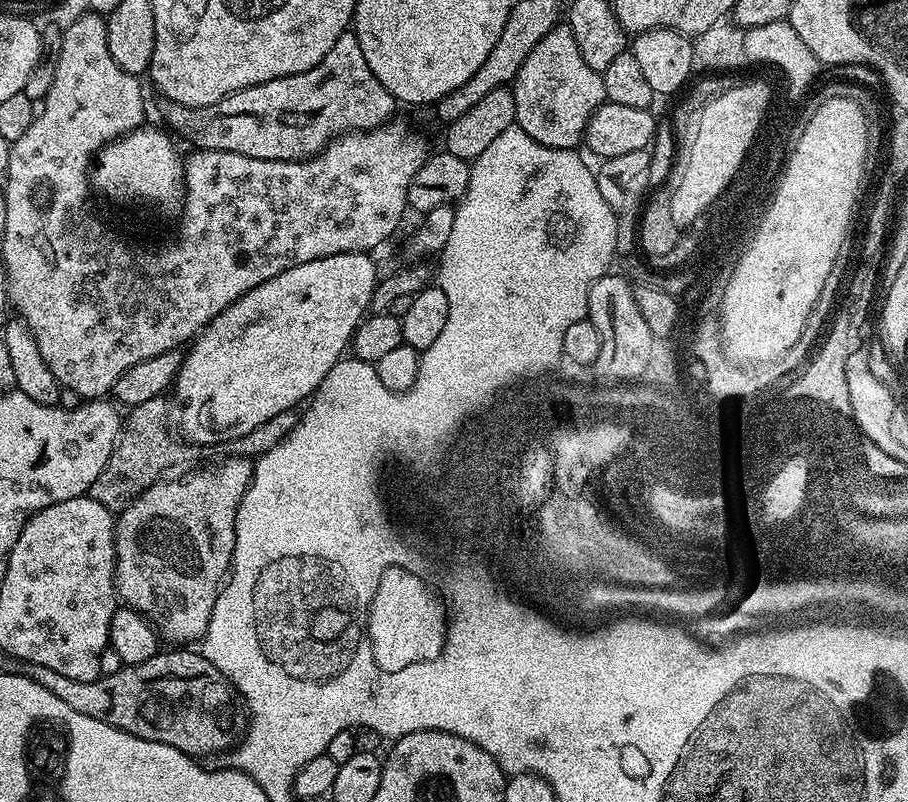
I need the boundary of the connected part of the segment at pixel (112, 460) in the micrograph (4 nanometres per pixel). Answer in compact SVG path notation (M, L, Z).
M164 396L150 398L150 402L142 402L138 406L127 409L126 419L123 421L120 439L117 440L102 474L94 478L90 495L102 506L106 506L113 514L131 495L148 484L156 472L171 463L176 456L179 439L168 429L168 404Z

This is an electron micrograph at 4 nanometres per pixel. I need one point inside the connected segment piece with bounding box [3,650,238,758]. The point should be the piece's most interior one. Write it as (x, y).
(179, 698)

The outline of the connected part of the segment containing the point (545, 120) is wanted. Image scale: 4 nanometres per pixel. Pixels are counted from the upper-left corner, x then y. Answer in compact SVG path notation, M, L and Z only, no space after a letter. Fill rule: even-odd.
M557 26L526 54L526 62L518 70L511 85L516 103L516 124L534 142L551 148L577 147L584 139L584 131L588 120L605 103L603 75L590 66L586 66L586 58L582 58L582 50L578 50L578 42L574 42L574 34L567 26Z

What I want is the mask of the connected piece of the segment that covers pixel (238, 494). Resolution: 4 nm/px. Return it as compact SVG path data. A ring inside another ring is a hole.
M233 454L229 460L221 464L208 466L202 476L196 476L193 481L185 481L185 484L166 484L164 487L154 488L148 492L139 504L136 504L128 515L123 515L116 520L116 594L127 607L140 612L150 621L153 628L161 637L169 640L172 646L188 646L191 640L203 641L206 630L210 626L210 616L214 614L214 604L218 598L222 585L229 575L232 567L232 555L236 545L236 514L240 508L242 498L246 494L252 482L254 464L249 457Z

